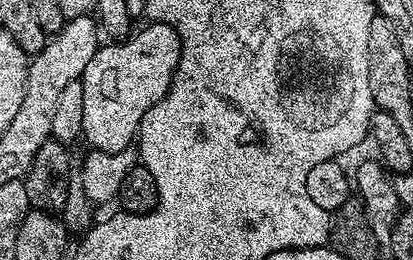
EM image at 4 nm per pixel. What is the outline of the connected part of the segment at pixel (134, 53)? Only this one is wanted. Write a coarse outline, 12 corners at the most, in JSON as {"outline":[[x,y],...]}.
{"outline":[[150,22],[99,45],[80,79],[82,138],[131,147],[168,92],[177,32]]}

